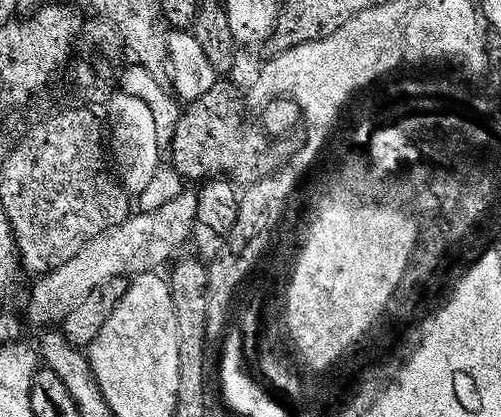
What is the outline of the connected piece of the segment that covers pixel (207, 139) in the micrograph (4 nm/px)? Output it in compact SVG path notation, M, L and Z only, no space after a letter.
M225 84L214 86L212 92L204 92L204 96L200 96L200 100L189 103L181 115L178 127L175 130L173 147L168 154L171 158L169 161L176 173L184 180L225 176L235 183L247 184L256 183L278 170L280 162L278 162L277 152L270 147L271 139L261 129L249 130L246 127L245 113L247 114L247 111L244 109L243 99L241 97L238 99L237 92Z

